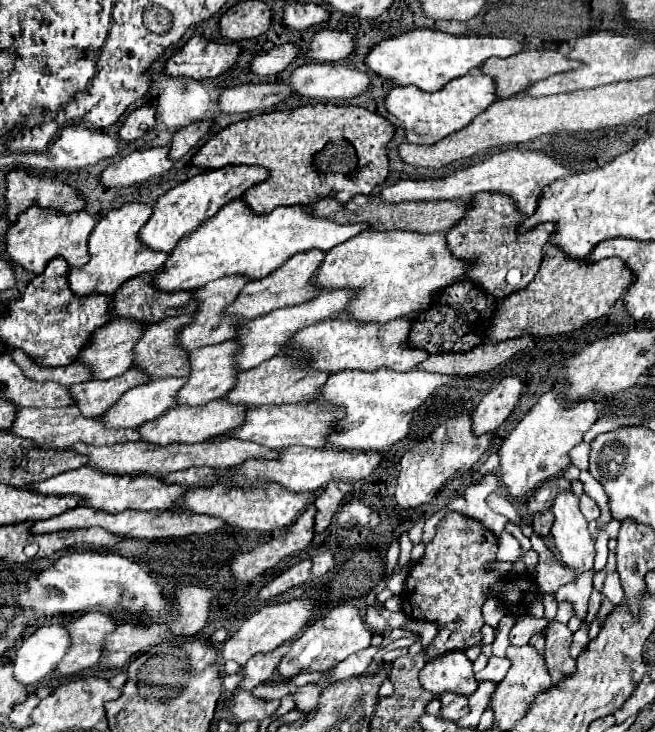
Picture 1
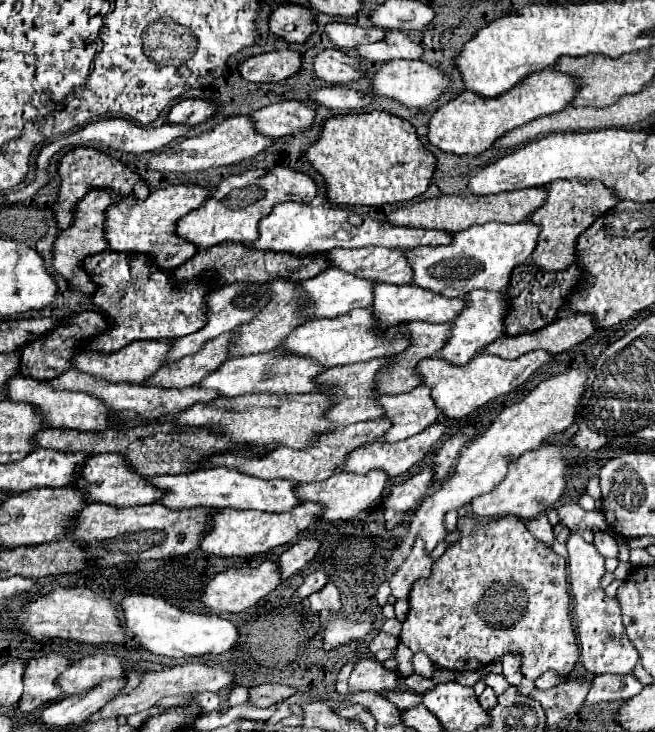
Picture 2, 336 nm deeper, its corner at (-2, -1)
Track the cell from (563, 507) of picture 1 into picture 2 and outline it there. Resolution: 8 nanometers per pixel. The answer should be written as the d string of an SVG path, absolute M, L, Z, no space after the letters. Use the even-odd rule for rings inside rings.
M569 534L567 550L569 550L567 578L573 596L573 618L575 618L575 630L579 638L583 666L595 674L601 672L631 674L639 662L639 656L629 638L625 636L625 626L621 620L621 604L615 598L607 598L599 584L605 572L605 558L597 552L593 544L585 542L579 534Z

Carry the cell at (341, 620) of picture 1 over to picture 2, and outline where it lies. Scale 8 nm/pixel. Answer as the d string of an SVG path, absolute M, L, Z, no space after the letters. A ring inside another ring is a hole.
M359 658L347 682L349 682L351 694L361 692L361 690L373 690L373 692L399 690L397 674L393 670L387 670L375 658Z

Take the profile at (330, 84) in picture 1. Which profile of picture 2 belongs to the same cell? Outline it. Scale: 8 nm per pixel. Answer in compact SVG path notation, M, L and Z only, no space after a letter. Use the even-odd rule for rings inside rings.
M389 60L371 76L371 92L375 96L385 96L385 98L397 100L399 104L415 106L415 108L429 106L433 100L439 98L439 94L447 86L449 86L449 80L441 76L439 70L431 68L427 62L421 62L421 60Z

